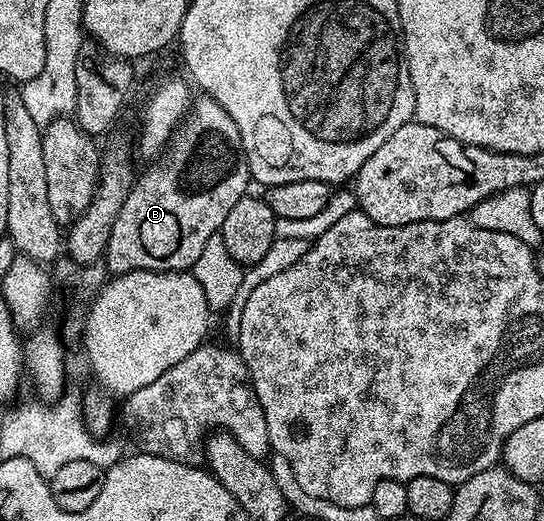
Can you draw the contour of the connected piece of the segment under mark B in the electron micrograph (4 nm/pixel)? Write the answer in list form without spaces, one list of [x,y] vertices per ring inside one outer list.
[[[202,95],[201,100],[194,99],[189,105],[189,112],[181,119],[181,124],[173,132],[173,136],[169,139],[168,145],[164,153],[152,161],[153,164],[145,173],[136,177],[131,194],[127,194],[127,202],[123,202],[123,210],[119,210],[119,218],[115,218],[115,226],[111,226],[111,238],[105,247],[105,255],[103,264],[110,268],[110,273],[120,274],[123,272],[183,272],[192,269],[197,260],[203,254],[203,246],[207,246],[207,238],[218,235],[220,233],[223,222],[227,218],[227,214],[235,206],[235,202],[239,202],[239,198],[243,198],[249,191],[251,185],[251,177],[249,167],[245,161],[245,155],[241,149],[241,135],[235,126],[235,122],[231,122],[231,114],[227,114],[227,110],[223,110],[223,106],[219,106],[219,102],[215,102],[211,97]]]

